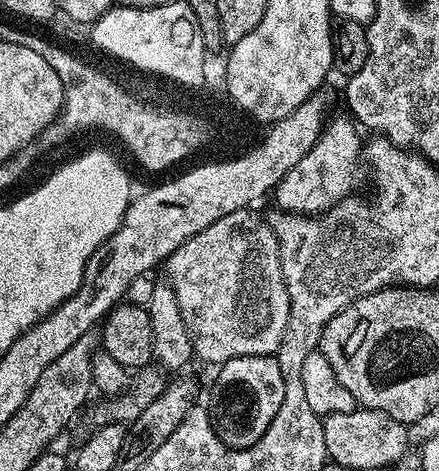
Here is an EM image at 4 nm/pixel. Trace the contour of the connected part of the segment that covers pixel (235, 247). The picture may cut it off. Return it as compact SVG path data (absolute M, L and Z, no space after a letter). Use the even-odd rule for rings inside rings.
M245 207L210 223L210 227L189 241L183 241L166 262L166 281L178 299L180 314L192 340L192 352L204 361L213 361L216 367L242 355L266 357L275 354L288 329L290 297L286 291L286 279L282 275L278 239L271 224L252 211Z

